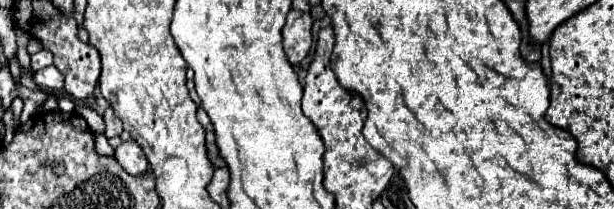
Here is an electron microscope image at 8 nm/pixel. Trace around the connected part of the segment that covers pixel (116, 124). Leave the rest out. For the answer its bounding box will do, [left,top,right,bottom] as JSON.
[103,107,123,139]

